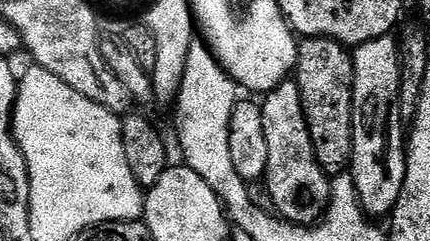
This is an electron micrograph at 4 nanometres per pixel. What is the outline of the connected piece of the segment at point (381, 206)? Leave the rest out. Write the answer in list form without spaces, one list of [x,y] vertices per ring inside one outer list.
[[[394,35],[382,36],[358,45],[354,49],[353,74],[355,81],[351,93],[355,99],[353,106],[353,163],[349,169],[350,175],[355,177],[355,185],[359,194],[363,211],[371,218],[390,217],[391,211],[397,206],[401,198],[403,183],[398,175],[387,176],[387,168],[383,159],[387,156],[387,123],[393,118],[393,109],[399,98],[399,73],[400,73],[400,45]]]

